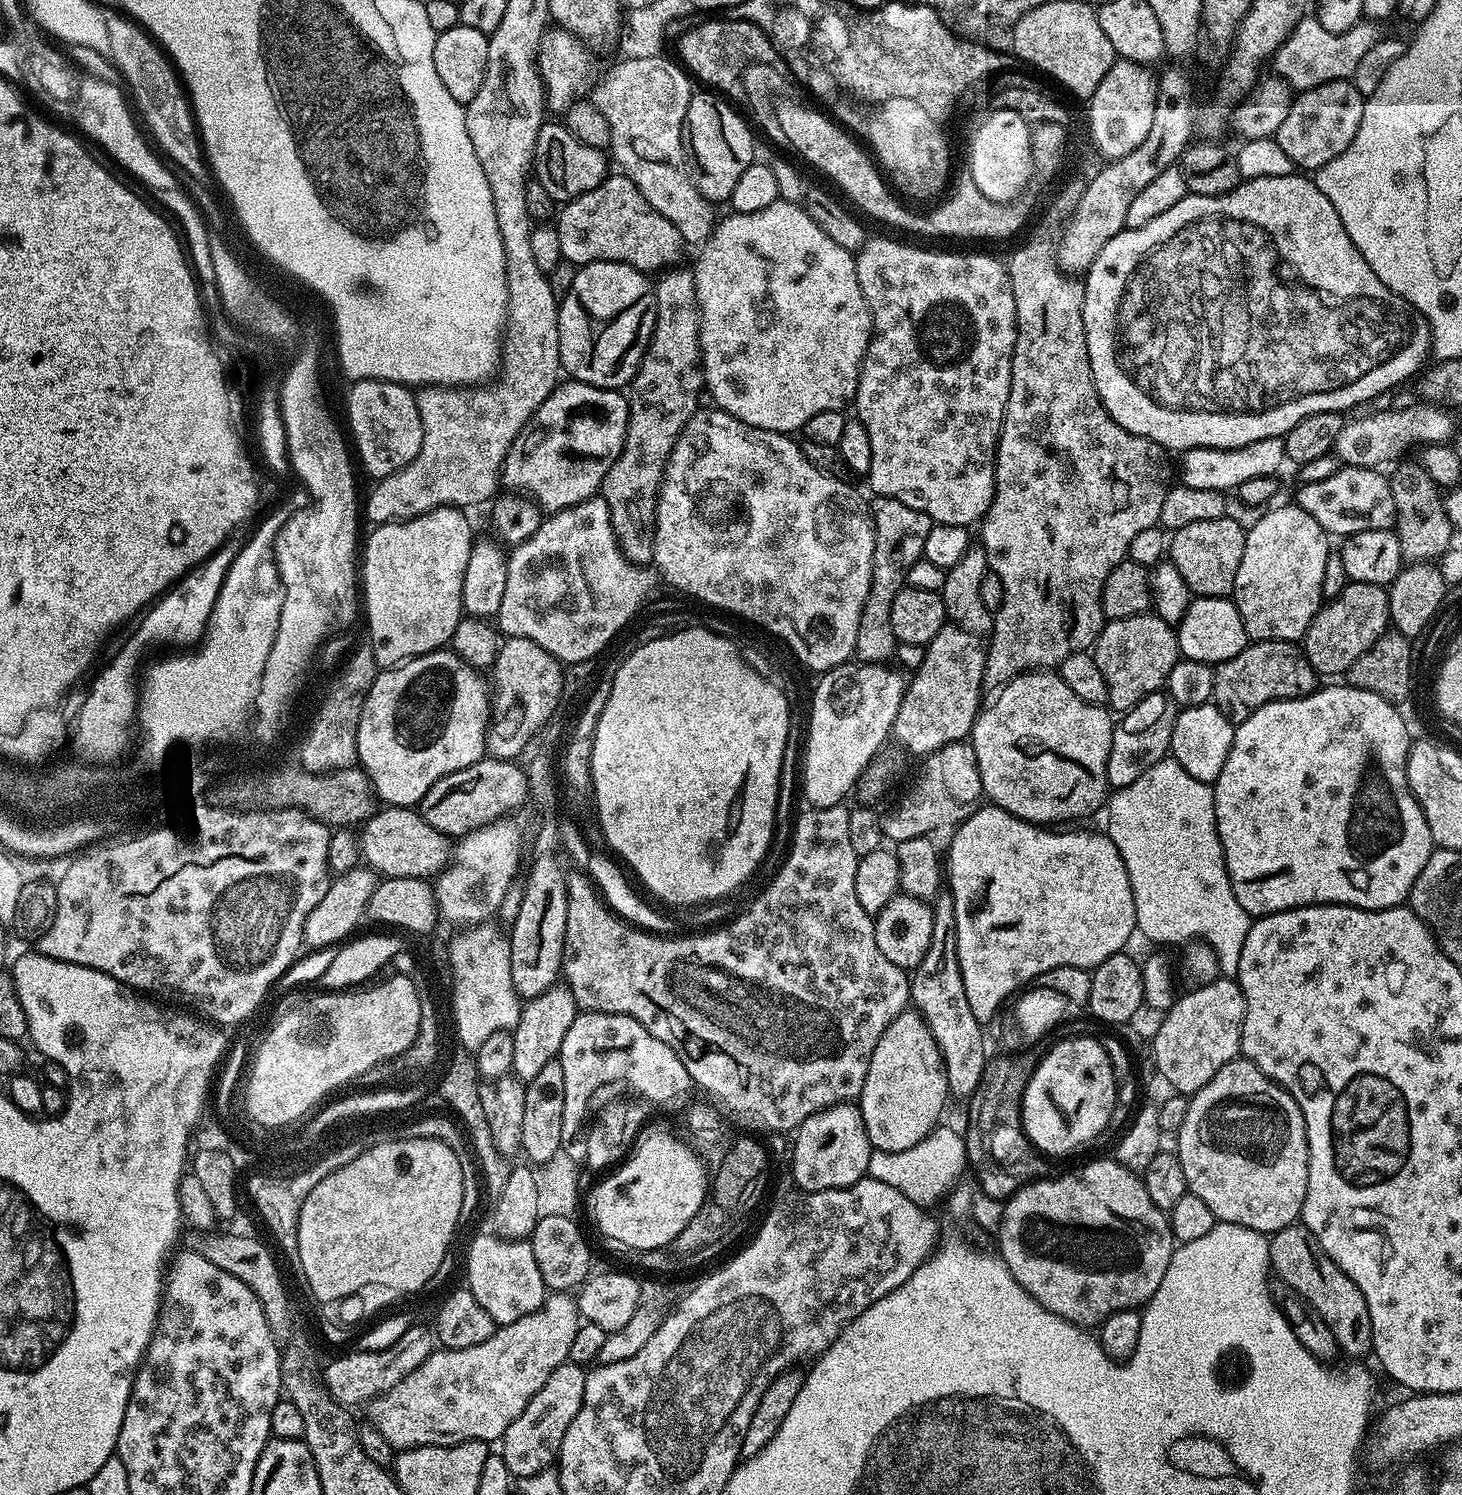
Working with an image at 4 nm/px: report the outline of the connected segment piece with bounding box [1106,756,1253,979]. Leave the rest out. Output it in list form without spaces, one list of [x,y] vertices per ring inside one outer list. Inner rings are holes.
[[[1167,756],[1150,766],[1130,786],[1115,789],[1107,801],[1107,812],[1106,834],[1118,847],[1134,894],[1137,933],[1158,946],[1204,939],[1216,952],[1221,975],[1233,979],[1253,917],[1243,910],[1233,894],[1232,880],[1225,868],[1224,851],[1217,834],[1213,787],[1190,777],[1180,763]]]

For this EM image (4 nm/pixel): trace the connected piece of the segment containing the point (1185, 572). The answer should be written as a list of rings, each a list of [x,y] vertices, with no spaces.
[[[1231,515],[1222,518],[1210,518],[1210,522],[1190,522],[1190,526],[1182,526],[1171,533],[1168,556],[1182,576],[1183,582],[1189,587],[1191,595],[1231,597],[1234,590],[1234,578],[1238,578],[1238,566],[1242,566],[1242,550],[1244,549],[1245,525],[1231,520]]]

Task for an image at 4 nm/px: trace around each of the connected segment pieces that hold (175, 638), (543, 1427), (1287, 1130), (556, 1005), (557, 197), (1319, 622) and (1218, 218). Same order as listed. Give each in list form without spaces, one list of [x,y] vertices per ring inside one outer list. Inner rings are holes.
[[[242,528],[233,531],[231,535],[228,536],[228,539],[225,540],[216,550],[216,552],[212,554],[211,558],[205,560],[203,564],[193,568],[192,571],[184,577],[184,579],[176,581],[176,583],[172,585],[169,591],[163,593],[163,595],[161,595],[159,599],[157,599],[155,603],[153,603],[151,607],[149,607],[147,611],[145,611],[143,615],[139,617],[139,620],[141,619],[140,625],[138,625],[137,628],[133,630],[132,637],[130,637],[129,640],[126,641],[125,644],[117,650],[116,657],[114,657],[113,660],[110,661],[109,664],[106,665],[105,668],[97,674],[96,681],[93,682],[92,689],[90,689],[88,692],[88,697],[86,697],[85,700],[81,702],[80,709],[78,709],[76,712],[76,733],[74,733],[73,731],[70,736],[70,744],[72,742],[73,746],[76,747],[77,754],[75,755],[79,757],[81,761],[87,762],[89,765],[92,766],[108,766],[112,764],[110,763],[111,760],[118,759],[119,756],[127,750],[128,743],[130,743],[132,740],[132,726],[134,730],[134,721],[137,719],[138,674],[136,676],[136,671],[139,670],[140,663],[142,663],[144,660],[144,655],[146,655],[147,652],[151,650],[151,648],[174,648],[170,650],[188,650],[191,649],[193,646],[200,644],[208,628],[208,620],[211,617],[211,611],[214,610],[215,599],[218,598],[219,590],[221,590],[222,588],[223,580],[226,578],[227,572],[230,570],[231,563],[239,554],[242,545],[247,543],[250,537],[249,533],[245,533],[244,531],[245,529]]]
[[[565,1362],[546,1378],[546,1386],[530,1398],[530,1406],[510,1422],[498,1444],[499,1455],[504,1457],[506,1470],[510,1470],[513,1478],[537,1474],[540,1470],[557,1463],[562,1438],[566,1438],[566,1430],[570,1430],[570,1422],[582,1410],[582,1398],[586,1394],[586,1378],[588,1372],[581,1365]]]
[[[1243,1058],[1226,1062],[1202,1090],[1191,1093],[1186,1122],[1182,1122],[1175,1140],[1174,1151],[1182,1162],[1188,1191],[1210,1206],[1219,1223],[1237,1224],[1271,1234],[1301,1219],[1308,1181],[1308,1135],[1304,1115],[1292,1095],[1262,1074],[1254,1062]]]
[[[563,982],[553,984],[551,988],[521,1007],[516,1027],[511,1029],[514,1040],[514,1060],[511,1071],[517,1080],[527,1082],[534,1079],[542,1070],[542,1066],[546,1066],[546,1062],[557,1059],[562,1038],[566,1038],[570,1030],[570,1022],[574,1022],[577,1011],[574,994]]]
[[[545,122],[538,130],[534,176],[546,188],[550,198],[556,202],[567,202],[594,190],[609,175],[609,161],[606,156],[604,161],[604,156],[601,149],[578,142],[578,138],[574,138],[563,123]]]
[[[1349,581],[1339,595],[1316,612],[1302,638],[1305,656],[1319,675],[1341,675],[1385,632],[1389,617],[1388,590],[1383,585]]]
[[[1307,175],[1244,180],[1233,192],[1221,196],[1189,194],[1182,198],[1182,202],[1170,206],[1170,210],[1158,214],[1158,218],[1146,222],[1146,226],[1125,228],[1110,238],[1106,246],[1102,246],[1098,258],[1094,258],[1082,280],[1084,329],[1094,386],[1110,418],[1114,418],[1118,426],[1139,436],[1149,436],[1165,450],[1241,448],[1262,438],[1283,437],[1310,414],[1347,413],[1347,408],[1364,404],[1421,371],[1420,363],[1430,356],[1432,343],[1428,319],[1394,290],[1386,287],[1382,278],[1370,270],[1370,262],[1362,258],[1350,234],[1346,234],[1346,226],[1342,226],[1342,218],[1338,218],[1334,202],[1318,190],[1315,179],[1308,177],[1307,180],[1304,176]]]

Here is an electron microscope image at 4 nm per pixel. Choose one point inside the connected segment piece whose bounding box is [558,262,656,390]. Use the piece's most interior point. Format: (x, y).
(612, 284)

